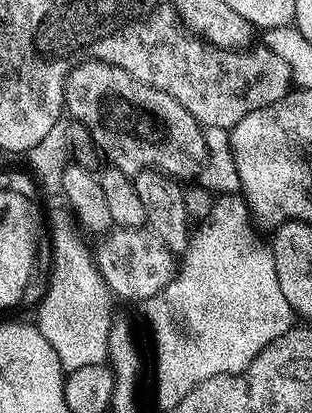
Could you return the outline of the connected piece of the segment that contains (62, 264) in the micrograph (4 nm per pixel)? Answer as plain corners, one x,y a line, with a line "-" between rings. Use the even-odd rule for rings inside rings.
72,215
61,216
53,224
53,273
49,289
37,308
37,329
51,342
66,373
83,366
104,364
109,352
109,299
111,293
97,268
94,253
81,241
82,233

